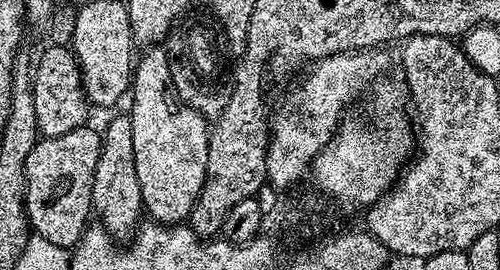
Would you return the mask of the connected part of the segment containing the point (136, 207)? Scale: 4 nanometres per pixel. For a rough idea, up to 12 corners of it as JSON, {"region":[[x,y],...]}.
{"region":[[132,120],[101,131],[92,210],[116,240],[144,218]]}

